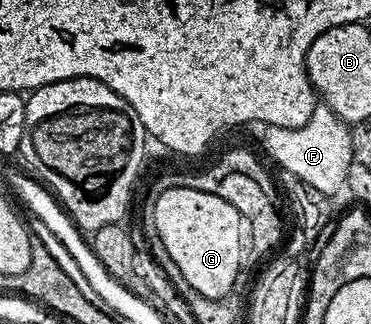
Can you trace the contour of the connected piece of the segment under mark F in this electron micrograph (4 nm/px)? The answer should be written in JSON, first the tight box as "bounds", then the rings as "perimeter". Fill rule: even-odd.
{"bounds":[263,105,353,196],"perimeter":[[[317,105],[310,120],[298,128],[270,126],[263,132],[264,146],[269,156],[277,162],[277,167],[292,172],[310,191],[320,196],[329,196],[346,182],[347,170],[353,164],[352,131],[330,107]]]}

